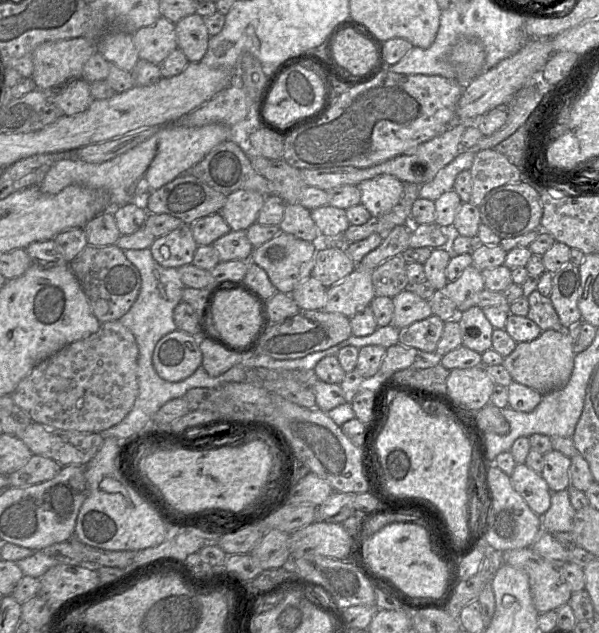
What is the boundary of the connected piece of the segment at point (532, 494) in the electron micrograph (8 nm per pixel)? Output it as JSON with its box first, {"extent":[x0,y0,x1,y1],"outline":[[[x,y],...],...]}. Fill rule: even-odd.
{"extent":[511,463,551,517],"outline":[[[525,463],[516,464],[511,475],[514,489],[540,517],[551,505],[551,491],[540,473]]]}

